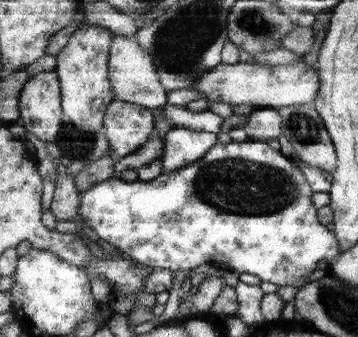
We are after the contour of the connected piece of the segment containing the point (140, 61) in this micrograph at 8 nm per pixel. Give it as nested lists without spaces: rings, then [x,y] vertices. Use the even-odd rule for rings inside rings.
[[[114,34],[110,43],[109,78],[114,88],[114,94],[119,100],[139,104],[141,107],[155,111],[167,103],[167,90],[159,81],[156,65],[135,36],[120,36]]]

